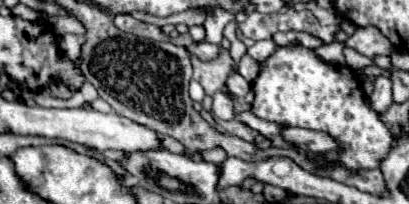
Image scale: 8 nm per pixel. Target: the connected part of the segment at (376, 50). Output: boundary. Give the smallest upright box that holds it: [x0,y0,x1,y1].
[347,28,393,58]

